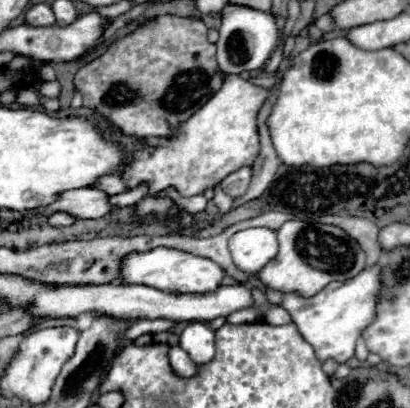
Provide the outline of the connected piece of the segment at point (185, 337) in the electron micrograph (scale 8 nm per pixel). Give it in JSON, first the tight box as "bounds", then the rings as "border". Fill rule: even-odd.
{"bounds":[179,322,215,366],"border":[[[189,322],[179,336],[179,346],[197,366],[207,364],[215,354],[215,332],[205,322]]]}

